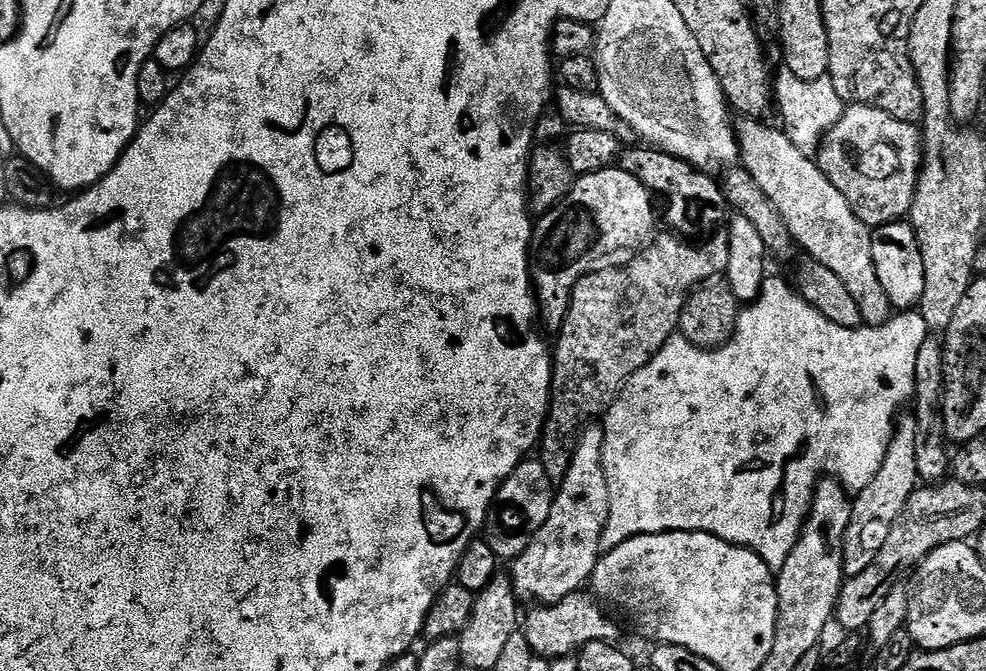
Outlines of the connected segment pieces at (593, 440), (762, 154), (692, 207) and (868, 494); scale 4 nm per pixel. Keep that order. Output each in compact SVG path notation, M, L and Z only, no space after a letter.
M589 426L584 429L579 444L576 445L576 453L570 462L570 470L566 470L564 479L559 481L558 491L554 498L554 506L550 510L550 518L546 518L546 522L540 528L535 529L534 535L531 537L527 550L519 556L517 560L511 561L510 575L512 584L516 587L517 597L521 601L536 600L537 605L543 606L546 604L557 604L562 598L566 598L570 594L581 591L591 581L592 572L596 569L596 563L602 555L602 545L604 543L604 527L608 521L608 511L610 510L610 490L608 489L608 479L604 473L604 430L600 426Z
M756 118L745 119L743 123L744 125L739 125L738 128L743 167L748 169L754 182L758 182L758 186L762 186L766 196L774 202L774 206L782 214L782 218L792 234L793 241L799 247L801 244L808 251L807 255L816 263L834 270L834 274L838 274L838 278L842 278L842 282L846 282L850 294L854 294L854 298L862 310L865 325L875 326L888 323L894 315L894 309L878 280L872 253L872 232L868 225L854 214L852 205L833 186L830 178L826 178L819 163L811 156L804 156L802 150L798 150L798 146L794 146L794 142L790 142L787 132L779 127L776 127L777 129L767 128L764 122Z
M656 146L644 147L648 148L625 147L618 161L619 167L634 178L638 178L638 182L642 182L642 186L646 186L649 192L659 199L661 196L662 199L668 200L668 208L673 212L672 224L677 228L673 229L680 234L688 234L684 232L712 234L723 229L729 219L730 205L719 183L715 179L711 180L708 177L711 175L707 171L681 160L679 156L672 155L671 151L661 150Z
M906 416L897 423L888 453L882 464L882 470L878 470L874 482L870 482L870 486L863 488L855 497L850 526L847 535L844 536L845 573L855 574L866 570L870 562L878 558L882 546L886 546L886 538L890 538L890 530L894 522L900 517L906 502L916 493L921 483L918 462L922 428L916 425L914 417Z

